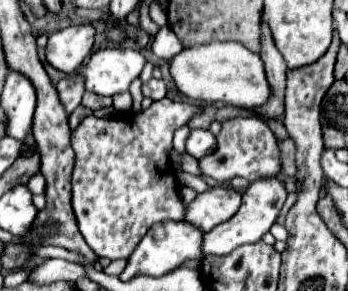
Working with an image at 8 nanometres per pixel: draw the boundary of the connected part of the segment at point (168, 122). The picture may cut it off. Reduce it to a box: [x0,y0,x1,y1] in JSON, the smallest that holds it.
[72,98,198,258]

